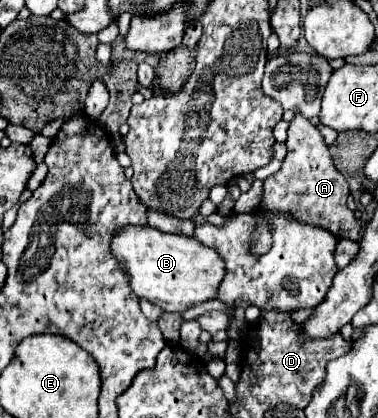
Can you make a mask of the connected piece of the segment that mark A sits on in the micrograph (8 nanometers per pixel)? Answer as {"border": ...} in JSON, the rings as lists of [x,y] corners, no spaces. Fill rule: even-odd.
{"border":[[[297,113],[289,123],[289,137],[287,137],[287,159],[283,161],[281,171],[265,179],[265,191],[261,201],[261,211],[279,211],[287,213],[291,217],[297,217],[297,221],[305,221],[317,227],[325,227],[331,231],[337,239],[359,239],[361,223],[355,219],[353,211],[347,207],[349,187],[341,171],[335,169],[329,147],[323,141],[323,135],[319,133],[317,125],[313,125],[309,119],[305,119],[301,113]]]}

